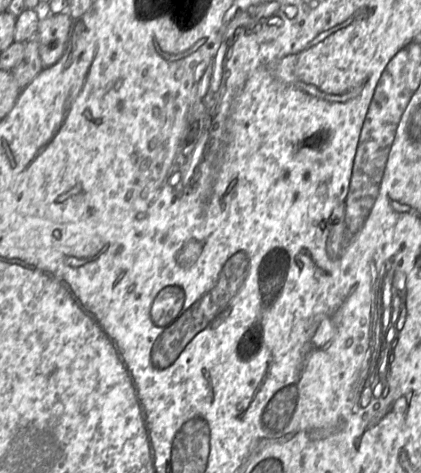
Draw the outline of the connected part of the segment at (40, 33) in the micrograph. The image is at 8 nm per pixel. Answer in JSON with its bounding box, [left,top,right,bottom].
[36,10,73,67]

